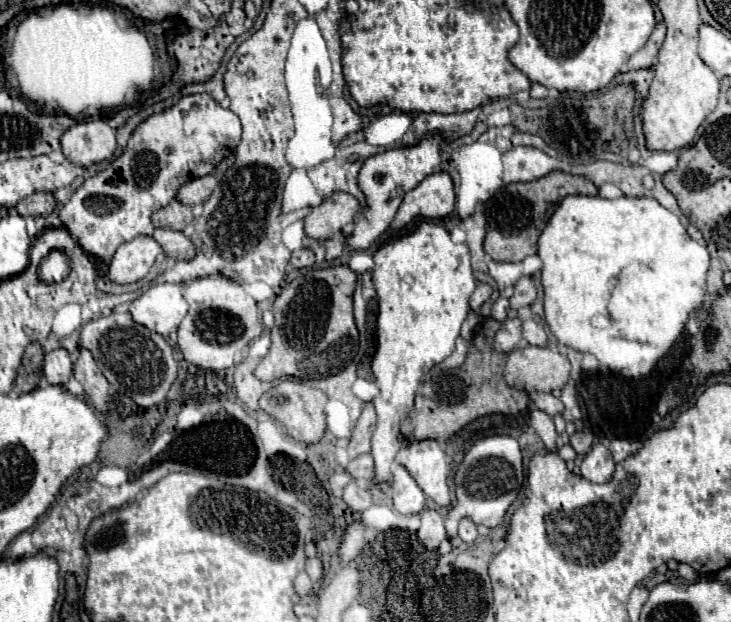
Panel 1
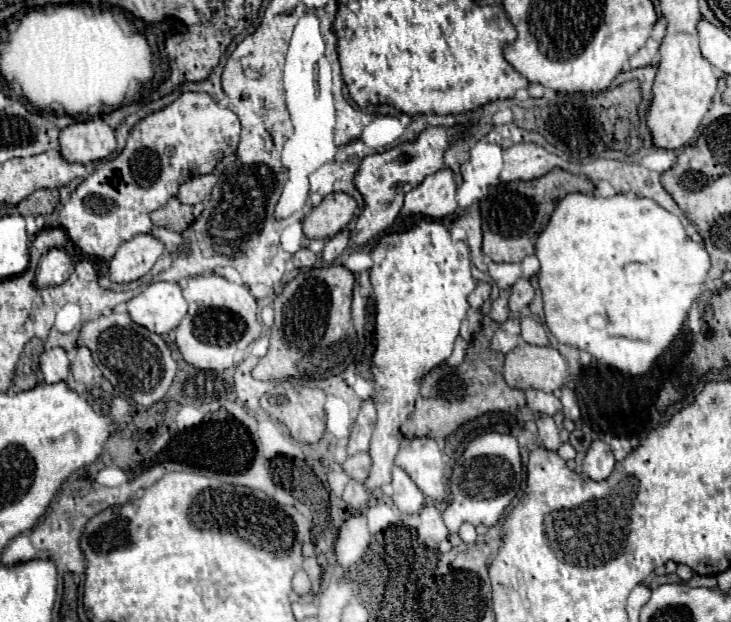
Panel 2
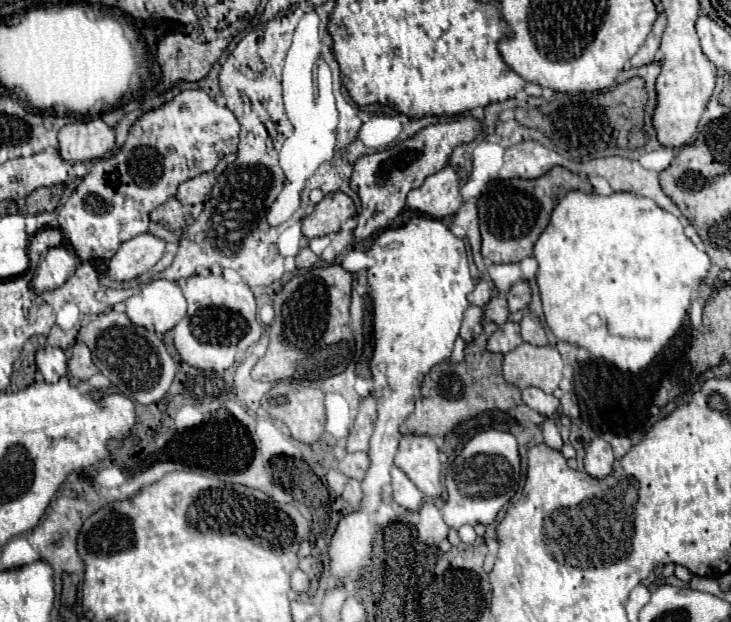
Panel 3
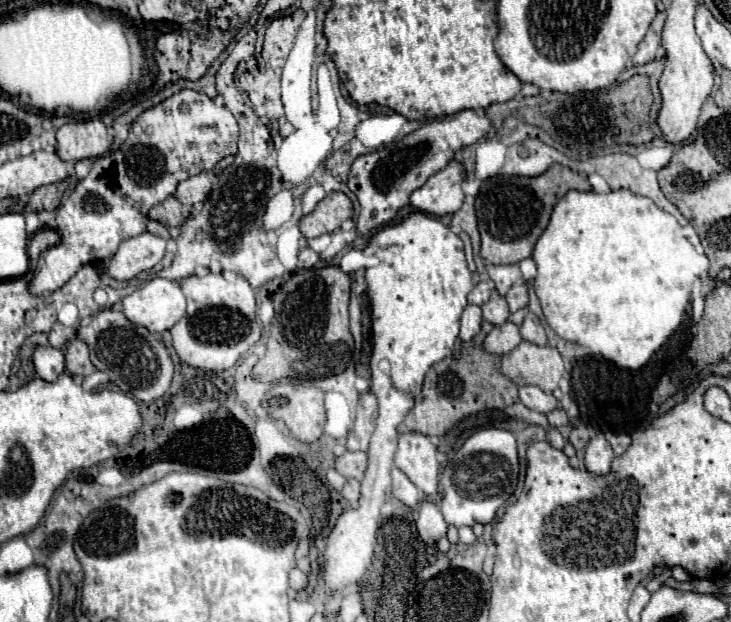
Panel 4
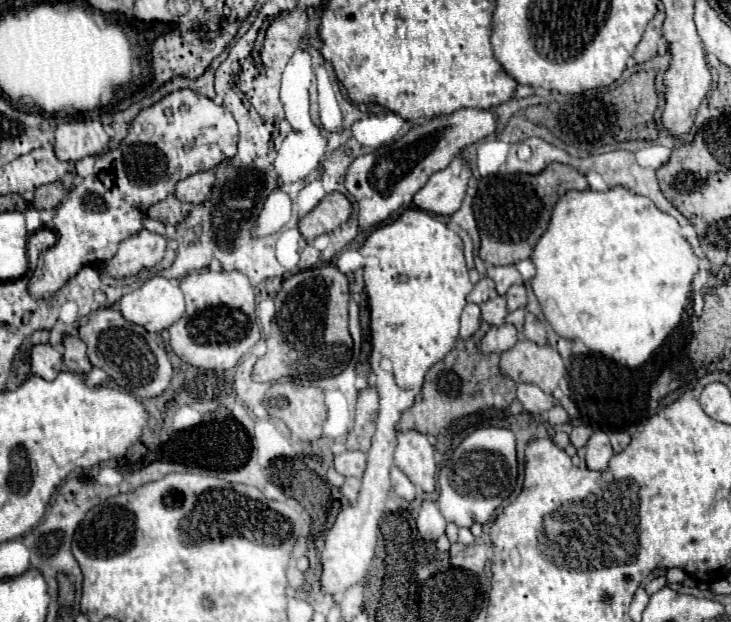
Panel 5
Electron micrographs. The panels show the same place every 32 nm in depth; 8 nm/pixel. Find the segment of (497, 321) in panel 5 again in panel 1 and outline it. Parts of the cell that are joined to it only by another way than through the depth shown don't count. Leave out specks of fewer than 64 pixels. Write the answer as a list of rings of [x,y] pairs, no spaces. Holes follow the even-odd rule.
[[[500,296],[500,298],[492,304],[490,316],[492,316],[494,320],[498,320],[498,322],[504,322],[504,320],[508,318],[508,300],[506,300],[504,296]]]

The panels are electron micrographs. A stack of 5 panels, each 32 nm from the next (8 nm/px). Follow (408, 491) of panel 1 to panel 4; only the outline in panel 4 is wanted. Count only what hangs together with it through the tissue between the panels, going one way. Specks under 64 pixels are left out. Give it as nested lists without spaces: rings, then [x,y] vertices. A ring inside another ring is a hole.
[[[392,468],[392,494],[402,500],[406,506],[416,506],[418,500],[422,498],[420,490],[408,480],[408,476],[398,470],[398,468]]]

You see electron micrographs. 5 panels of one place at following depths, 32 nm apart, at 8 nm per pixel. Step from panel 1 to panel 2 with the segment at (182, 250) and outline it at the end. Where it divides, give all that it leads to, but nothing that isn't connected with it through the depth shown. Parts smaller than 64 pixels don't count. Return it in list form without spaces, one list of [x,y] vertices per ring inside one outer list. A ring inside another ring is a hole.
[[[152,226],[152,236],[162,240],[166,244],[166,248],[184,248],[184,236],[178,232],[172,232],[168,228],[160,228],[160,226]]]

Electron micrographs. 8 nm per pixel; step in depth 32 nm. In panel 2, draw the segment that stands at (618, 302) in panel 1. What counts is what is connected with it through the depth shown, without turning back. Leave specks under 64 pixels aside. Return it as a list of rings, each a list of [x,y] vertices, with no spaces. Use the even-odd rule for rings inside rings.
[[[574,192],[560,200],[536,242],[536,258],[540,260],[538,284],[544,300],[546,326],[558,342],[586,350],[624,374],[640,376],[648,372],[652,362],[676,338],[688,310],[705,289],[710,257],[703,239],[696,244],[688,236],[688,226],[689,221],[684,224],[654,200],[634,194],[602,198]]]

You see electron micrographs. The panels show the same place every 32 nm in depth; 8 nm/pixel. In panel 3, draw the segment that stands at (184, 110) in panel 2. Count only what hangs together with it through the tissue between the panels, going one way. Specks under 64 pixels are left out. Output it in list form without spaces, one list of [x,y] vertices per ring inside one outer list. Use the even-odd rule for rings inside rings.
[[[184,90],[166,104],[142,114],[130,128],[124,148],[120,148],[116,154],[108,158],[94,160],[90,166],[92,172],[70,194],[68,202],[60,206],[58,228],[64,236],[64,242],[56,248],[50,248],[44,256],[44,264],[52,276],[52,284],[62,286],[76,272],[80,264],[96,258],[108,260],[116,254],[122,242],[148,232],[150,224],[148,214],[152,212],[152,208],[164,204],[164,200],[174,196],[180,182],[213,171],[214,166],[226,154],[234,154],[238,144],[238,134],[240,126],[236,116],[228,108],[218,106],[206,92],[200,90]]]

